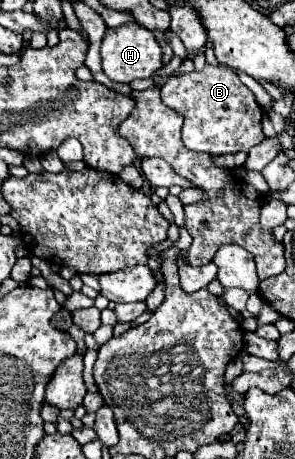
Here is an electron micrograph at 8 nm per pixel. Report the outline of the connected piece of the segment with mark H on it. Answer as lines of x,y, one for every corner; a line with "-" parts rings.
123,24
115,28
107,28
103,42
101,42
101,60
103,60
103,72
115,80
115,82
131,82
135,78
153,78
153,74
161,68
161,46
157,44
155,36
135,24

